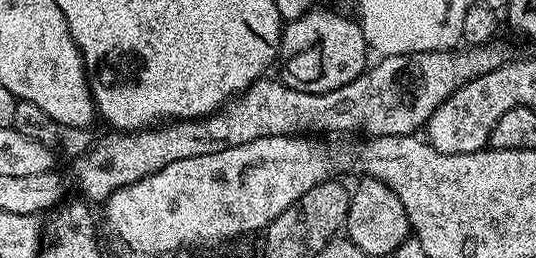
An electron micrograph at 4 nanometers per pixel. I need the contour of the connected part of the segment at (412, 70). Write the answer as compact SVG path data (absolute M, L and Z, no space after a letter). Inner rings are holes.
M495 40L484 46L466 46L419 54L388 54L379 57L377 61L375 66L373 63L365 71L364 77L352 80L344 84L344 88L336 88L332 92L300 92L284 85L277 77L263 76L247 90L231 98L222 109L215 110L205 118L170 120L145 130L110 132L107 138L100 139L87 154L80 155L74 162L74 174L78 177L79 188L82 189L81 197L91 203L101 203L120 188L136 184L144 180L144 176L160 172L160 168L168 168L168 164L176 164L176 160L184 160L188 156L204 156L217 150L232 148L236 144L248 144L248 140L260 140L264 136L306 136L313 133L312 130L363 130L363 135L372 138L414 134L425 127L432 112L436 112L436 108L440 108L444 100L451 98L457 90L467 86L472 80L506 65L508 55L505 44L501 40Z

